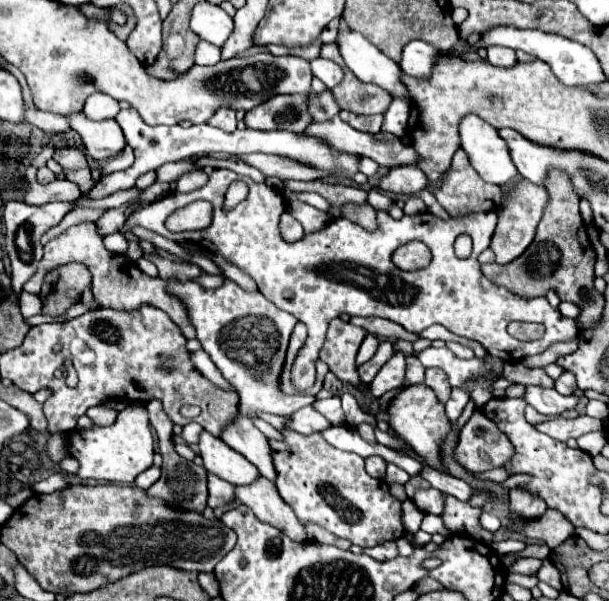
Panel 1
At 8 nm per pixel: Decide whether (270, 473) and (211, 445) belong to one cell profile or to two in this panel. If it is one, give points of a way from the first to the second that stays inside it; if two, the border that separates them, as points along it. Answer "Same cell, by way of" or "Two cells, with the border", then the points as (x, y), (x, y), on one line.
Two cells, with the border (219, 436), (230, 448), (240, 452), (244, 458), (247, 458), (254, 464), (261, 475)

